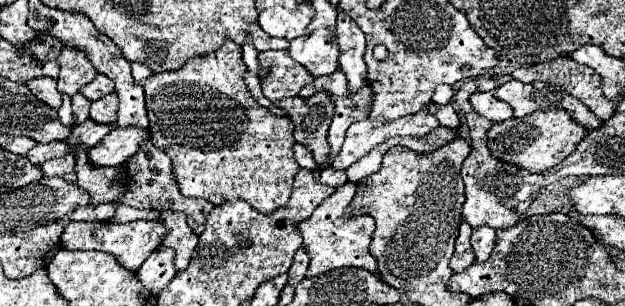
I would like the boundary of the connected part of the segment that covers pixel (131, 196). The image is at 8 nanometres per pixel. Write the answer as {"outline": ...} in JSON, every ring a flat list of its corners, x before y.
{"outline":[[145,141,141,145,141,149,127,161,127,187,129,191,119,199,119,203,137,207,137,209,173,209,173,211,183,211,187,213,188,225,193,229,193,233,201,235,205,231,205,221,207,215,211,213,211,209,215,207,211,201,205,199,187,199,181,195,181,191,177,189,177,181,173,177,173,163,169,161,169,157,155,149,151,141]]}

